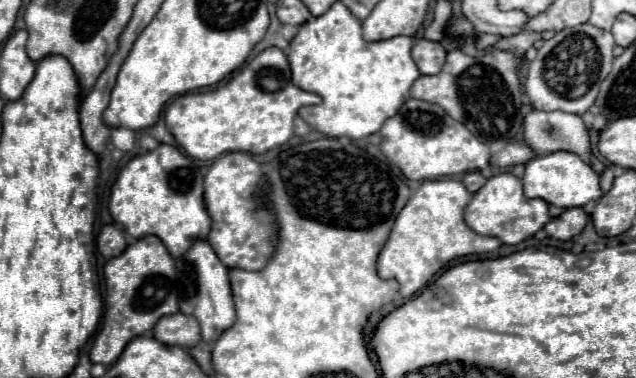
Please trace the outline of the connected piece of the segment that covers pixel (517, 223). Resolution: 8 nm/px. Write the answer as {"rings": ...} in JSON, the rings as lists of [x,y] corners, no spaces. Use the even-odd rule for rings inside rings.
{"rings":[[[497,174],[485,182],[485,186],[473,194],[473,200],[465,208],[465,222],[471,230],[483,236],[495,236],[503,244],[519,244],[539,232],[551,220],[547,202],[541,198],[525,198],[523,184],[513,174]]]}

